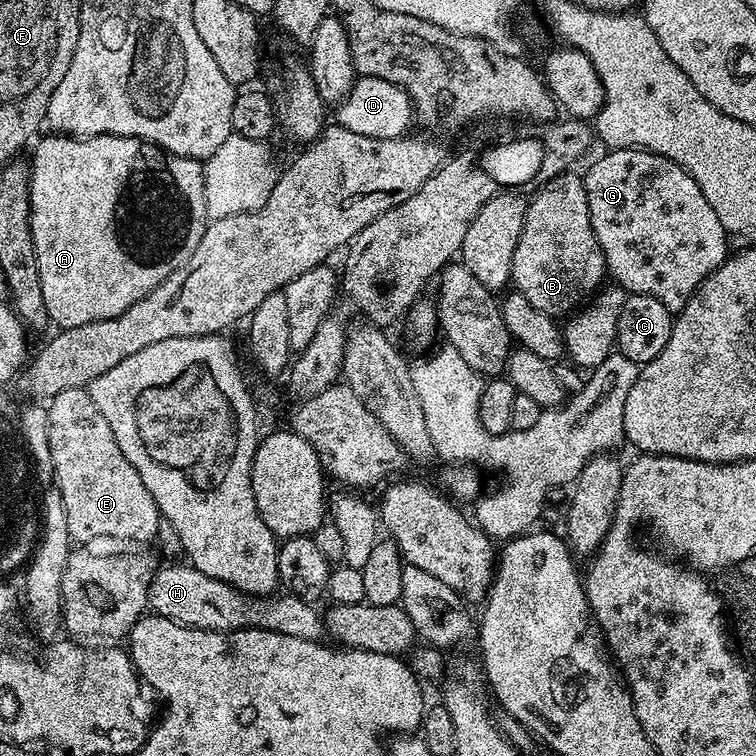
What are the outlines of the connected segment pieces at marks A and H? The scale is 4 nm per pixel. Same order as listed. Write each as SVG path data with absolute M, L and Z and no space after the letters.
M48 134L45 140L35 141L36 149L32 152L30 175L28 178L28 201L30 202L30 226L34 238L34 254L38 266L38 278L42 278L42 298L46 301L49 321L57 329L63 330L74 326L86 326L86 322L98 322L106 318L114 318L134 302L146 298L154 286L158 286L171 272L178 270L190 254L194 254L194 246L202 238L204 228L210 219L204 201L204 165L199 160L191 160L185 156L170 156L163 148L148 144L138 138L125 136L89 136L77 138L63 134Z
M172 562L166 567L157 567L148 587L148 608L155 615L170 618L176 624L184 624L188 628L204 628L208 632L239 632L242 628L265 628L268 632L285 632L287 636L303 640L319 641L325 635L321 613L315 612L313 605L307 600L291 594L269 594L263 598L249 596L239 592L232 584L218 582L218 578L210 578L210 574L202 574L202 570L189 566L184 562Z

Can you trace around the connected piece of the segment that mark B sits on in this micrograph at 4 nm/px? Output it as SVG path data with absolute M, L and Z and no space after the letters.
M569 170L543 181L542 187L536 197L528 200L522 238L518 238L518 250L514 250L511 283L534 310L553 318L567 317L605 283L604 255L590 226L583 175Z

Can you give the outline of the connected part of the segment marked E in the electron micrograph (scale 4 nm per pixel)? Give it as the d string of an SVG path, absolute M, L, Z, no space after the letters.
M87 388L62 390L62 394L51 397L47 409L54 488L61 494L71 539L78 542L96 540L99 536L113 536L116 540L155 541L161 517L158 506L150 490L146 490L146 482L142 482L138 470L134 470L134 466L126 462L126 454L118 450L114 430L110 430L110 422L106 422L102 414L98 414L98 406L94 406Z

